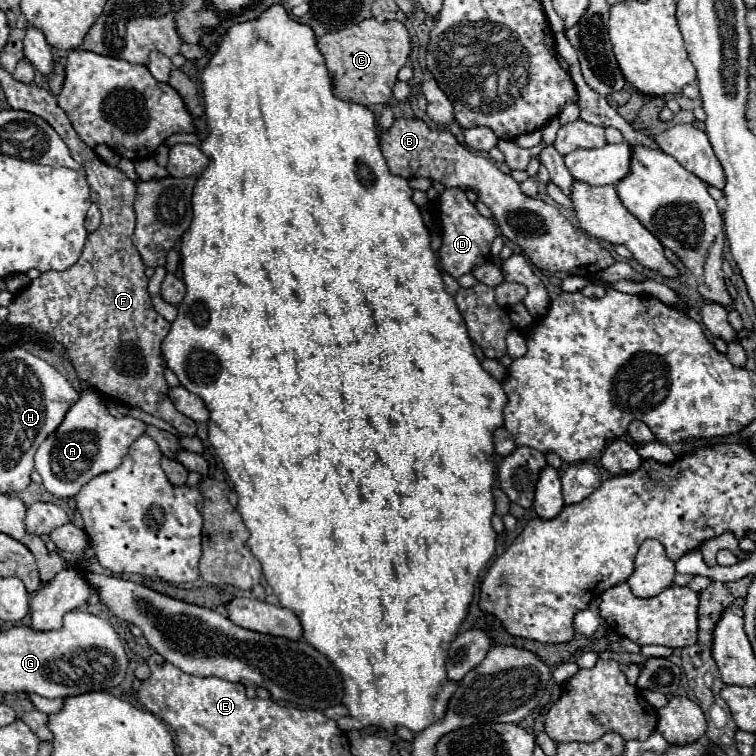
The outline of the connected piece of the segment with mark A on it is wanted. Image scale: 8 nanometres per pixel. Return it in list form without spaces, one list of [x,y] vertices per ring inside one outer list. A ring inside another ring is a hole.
[[[82,390],[80,400],[66,412],[58,430],[54,430],[36,452],[36,470],[42,476],[44,488],[56,498],[76,496],[88,480],[118,468],[130,444],[142,436],[144,430],[146,424],[132,416],[114,418],[102,404],[98,392]]]

